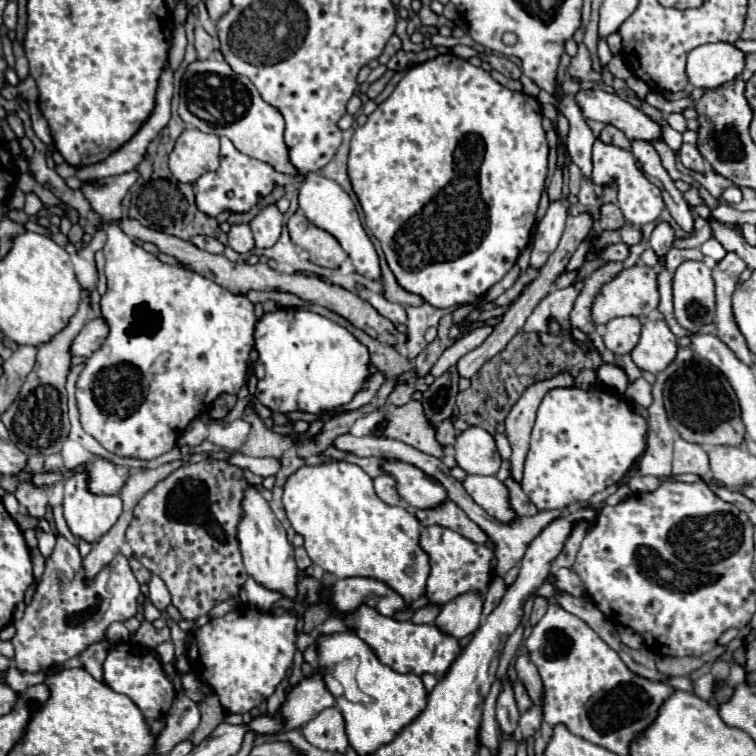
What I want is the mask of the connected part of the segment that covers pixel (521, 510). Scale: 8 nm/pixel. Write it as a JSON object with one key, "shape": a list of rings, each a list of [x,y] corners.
{"shape":[[[508,478],[504,484],[506,484],[508,494],[510,494],[510,508],[512,508],[518,516],[534,516],[534,514],[538,512],[536,506],[524,496],[520,484],[516,484],[512,478]]]}

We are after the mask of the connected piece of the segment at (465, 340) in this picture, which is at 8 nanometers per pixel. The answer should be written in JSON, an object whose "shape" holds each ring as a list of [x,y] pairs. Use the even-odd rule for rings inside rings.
{"shape":[[[480,326],[480,328],[472,328],[472,330],[468,330],[468,332],[464,332],[440,358],[438,358],[438,362],[434,364],[434,368],[430,370],[430,374],[432,376],[442,376],[442,374],[446,374],[448,372],[448,368],[450,366],[454,366],[464,354],[468,354],[470,350],[474,350],[474,348],[478,348],[490,334],[492,334],[492,326]]]}

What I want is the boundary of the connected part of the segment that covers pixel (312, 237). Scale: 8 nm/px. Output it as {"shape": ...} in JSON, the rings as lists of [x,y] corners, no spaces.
{"shape":[[[298,210],[290,220],[288,220],[288,230],[290,230],[290,238],[292,242],[308,252],[310,262],[324,266],[324,268],[338,268],[348,256],[342,250],[340,242],[328,234],[326,230],[314,226],[304,214],[302,210]]]}

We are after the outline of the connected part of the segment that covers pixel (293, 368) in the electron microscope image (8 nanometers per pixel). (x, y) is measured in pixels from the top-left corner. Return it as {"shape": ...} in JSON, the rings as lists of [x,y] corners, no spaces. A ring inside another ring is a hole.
{"shape":[[[280,308],[256,322],[256,398],[272,412],[334,410],[352,400],[368,376],[368,348],[336,322],[310,310]]]}

